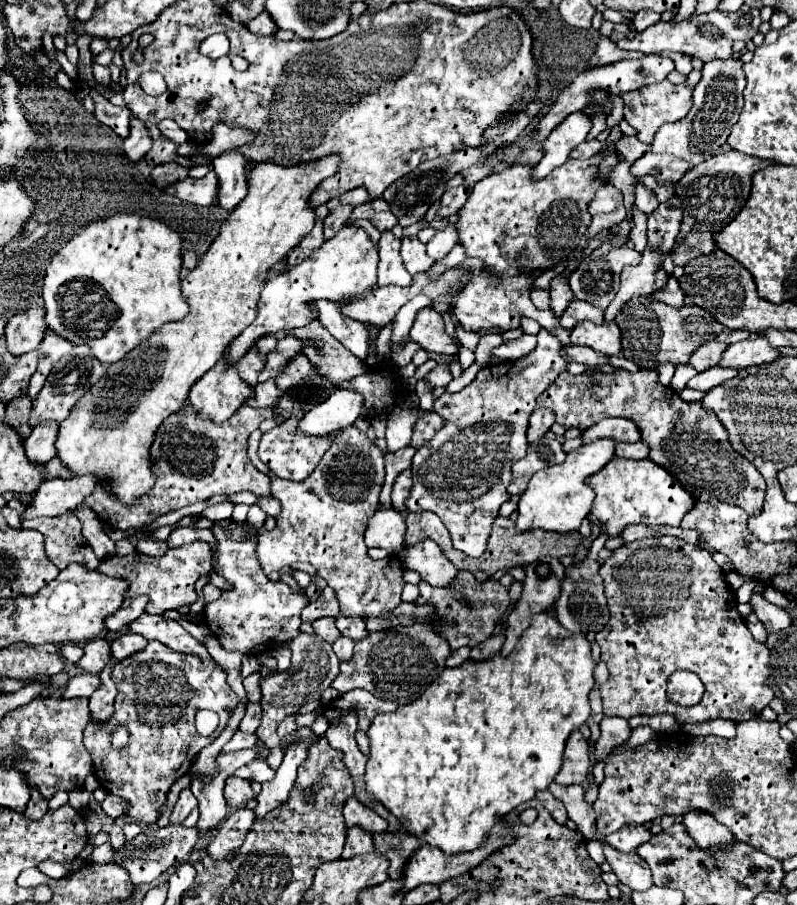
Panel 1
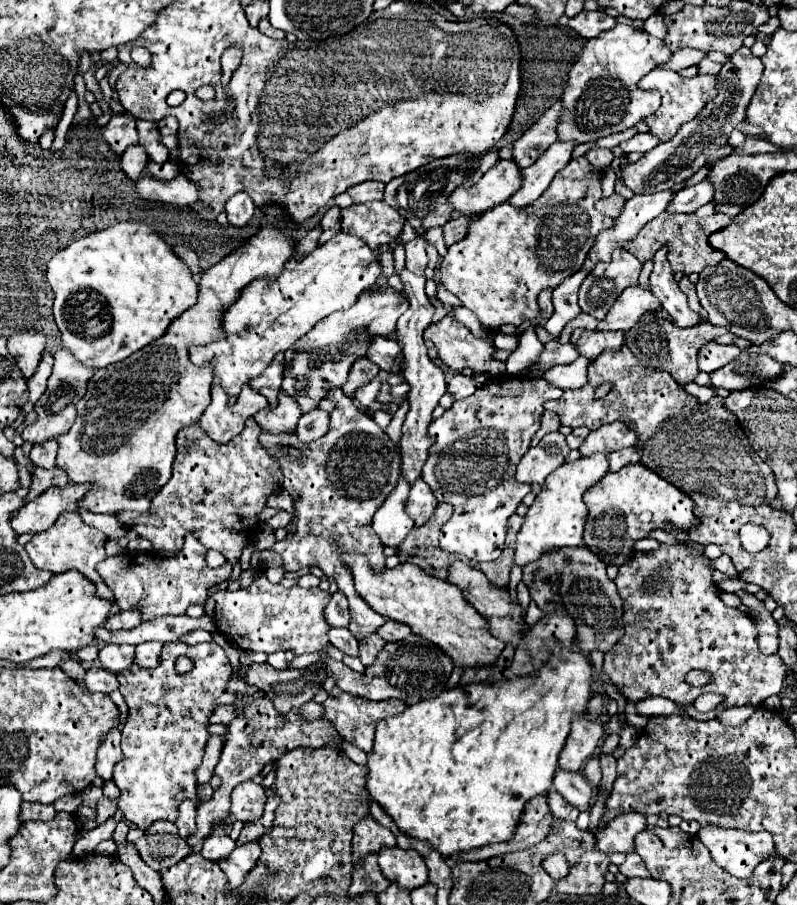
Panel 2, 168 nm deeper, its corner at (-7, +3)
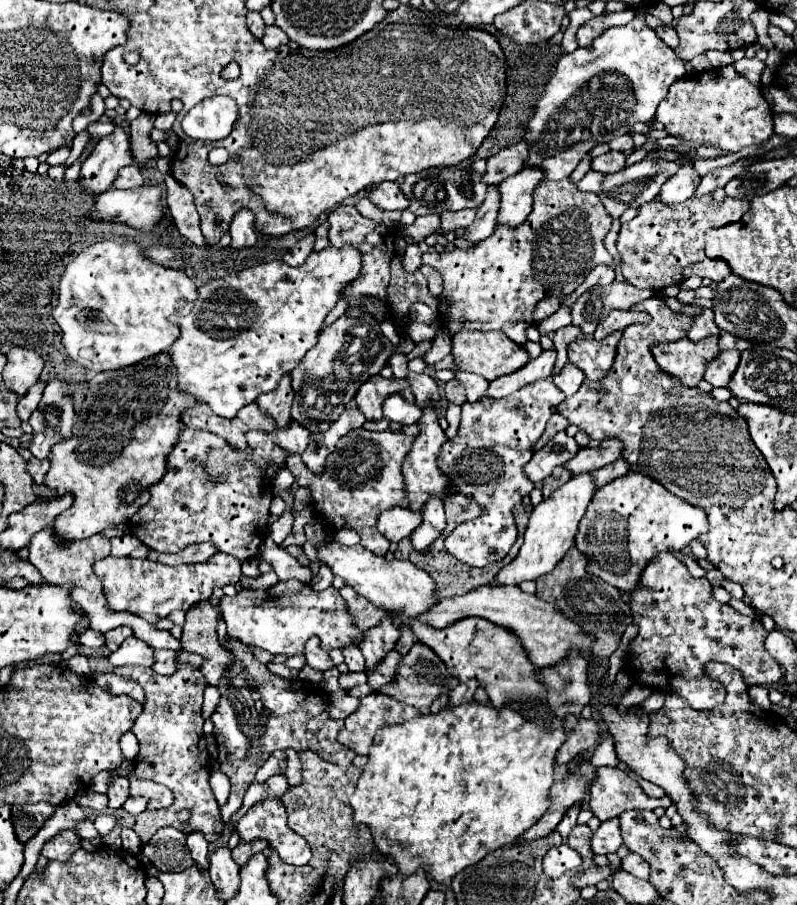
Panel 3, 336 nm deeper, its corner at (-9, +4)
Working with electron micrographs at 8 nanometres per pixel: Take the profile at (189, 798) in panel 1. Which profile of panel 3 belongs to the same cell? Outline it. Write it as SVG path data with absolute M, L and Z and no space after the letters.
M190 831L186 845L190 849L192 859L200 867L208 867L208 841L204 839L204 835L200 835L200 831Z

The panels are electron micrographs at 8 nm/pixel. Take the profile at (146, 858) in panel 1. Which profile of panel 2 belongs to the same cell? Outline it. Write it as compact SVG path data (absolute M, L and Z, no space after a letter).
M260 696L252 702L236 700L234 708L236 708L236 718L226 724L228 730L224 734L226 740L224 740L224 746L222 746L222 756L220 756L220 762L214 768L214 774L222 778L222 784L220 784L218 790L214 790L214 794L208 802L198 806L196 832L188 840L188 844L192 848L196 844L200 844L206 836L210 836L210 832L214 830L216 824L226 822L226 818L230 814L230 794L232 794L232 790L240 782L254 778L268 762L276 762L276 758L280 754L286 754L286 752L290 752L298 746L304 746L306 742L318 742L318 748L334 746L336 750L342 750L342 738L334 730L334 726L330 724L330 720L320 718L320 720L308 722L300 716L298 708L292 708L290 712L282 714L274 708L274 704L266 696Z

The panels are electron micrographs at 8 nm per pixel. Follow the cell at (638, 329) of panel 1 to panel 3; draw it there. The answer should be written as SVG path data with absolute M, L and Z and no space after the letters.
M688 337L676 343L656 343L652 355L660 369L672 377L678 377L686 387L696 387L704 375L706 365L720 353L718 337L692 343Z

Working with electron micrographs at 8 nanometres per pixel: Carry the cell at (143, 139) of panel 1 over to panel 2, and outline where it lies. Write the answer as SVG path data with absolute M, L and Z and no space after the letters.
M136 144L136 146L130 146L130 148L122 154L122 158L120 158L120 168L122 168L122 172L124 172L130 180L138 180L138 176L140 176L142 170L146 168L146 160L148 160L148 156L146 156L144 148L142 148L140 144Z

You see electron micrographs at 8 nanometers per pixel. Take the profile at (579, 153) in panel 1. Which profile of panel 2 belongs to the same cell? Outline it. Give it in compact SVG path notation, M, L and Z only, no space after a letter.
M594 148L594 150L590 150L590 152L586 154L586 158L588 158L588 162L590 162L594 168L606 170L606 168L612 164L614 154L612 154L612 150L606 150L606 148Z

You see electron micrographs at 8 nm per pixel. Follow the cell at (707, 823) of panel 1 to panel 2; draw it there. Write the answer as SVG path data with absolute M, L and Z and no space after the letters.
M702 828L698 838L710 850L714 862L736 878L752 876L754 868L762 860L778 856L768 832Z

